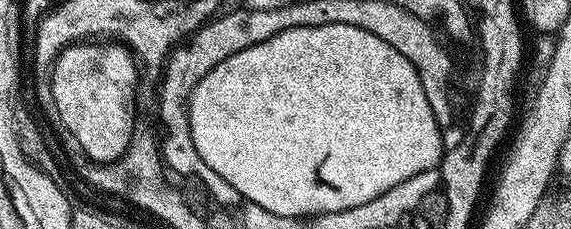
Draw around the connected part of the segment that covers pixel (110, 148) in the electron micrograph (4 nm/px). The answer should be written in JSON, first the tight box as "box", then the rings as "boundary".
{"box":[51,42,139,162],"boundary":[[[78,42],[69,45],[68,48],[64,48],[59,53],[57,59],[53,61],[53,91],[51,93],[51,99],[53,99],[52,107],[58,114],[59,120],[66,123],[68,131],[74,134],[78,139],[80,145],[82,145],[86,154],[93,159],[95,162],[111,162],[122,157],[126,151],[130,149],[134,136],[133,135],[133,124],[135,128],[135,118],[133,122],[133,116],[129,113],[129,99],[133,96],[133,91],[137,88],[137,78],[139,79],[139,68],[135,63],[134,57],[131,55],[130,49],[125,46],[117,46],[121,48],[100,48],[97,42]]]}

